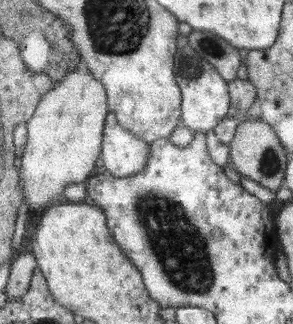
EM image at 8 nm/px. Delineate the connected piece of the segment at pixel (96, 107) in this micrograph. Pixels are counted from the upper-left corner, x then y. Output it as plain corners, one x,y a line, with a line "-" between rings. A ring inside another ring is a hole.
83,65
70,69
62,81
54,82
54,88
44,94
35,110
34,116
27,122
27,148
22,157
22,183
24,198
31,210
46,209
52,204
63,201
61,196
68,183
84,183
94,172
95,160
101,155
103,128
108,112
107,94
102,82
94,78
91,71

